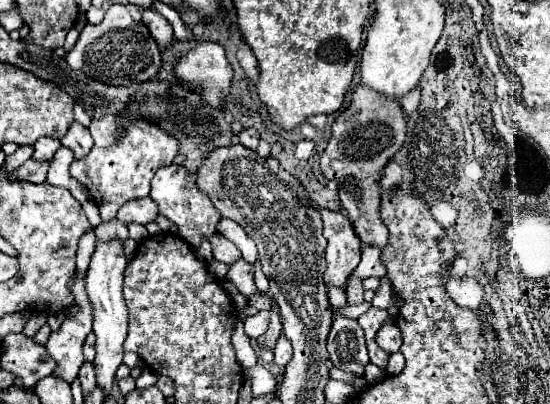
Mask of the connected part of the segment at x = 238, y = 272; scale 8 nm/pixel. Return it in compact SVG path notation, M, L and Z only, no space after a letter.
M238 258L238 260L230 266L226 278L228 278L230 282L234 282L234 286L236 286L246 298L252 298L252 296L256 294L256 286L254 286L252 274L254 274L252 264L248 264L244 258Z

